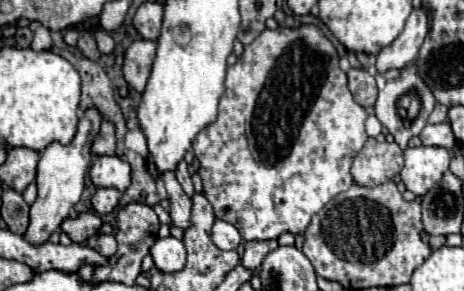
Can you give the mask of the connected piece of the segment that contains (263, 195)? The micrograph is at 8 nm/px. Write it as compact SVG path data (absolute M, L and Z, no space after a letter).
M301 24L295 28L279 26L277 30L263 30L249 46L245 46L245 52L239 56L237 64L227 68L225 94L221 96L221 102L219 102L217 120L211 126L205 126L205 130L201 130L197 134L197 138L193 140L193 152L199 158L197 174L203 180L203 194L213 204L215 216L233 224L239 230L239 234L243 236L243 240L247 240L247 242L279 238L279 234L283 234L283 232L303 234L303 230L311 222L311 216L317 214L331 198L335 198L339 192L345 192L353 184L353 178L349 172L351 162L369 138L365 132L365 120L367 120L367 112L361 104L357 104L353 100L353 96L347 88L347 74L339 68L339 54L335 50L335 46L331 44L331 40L321 32L321 28L317 28L313 24Z

